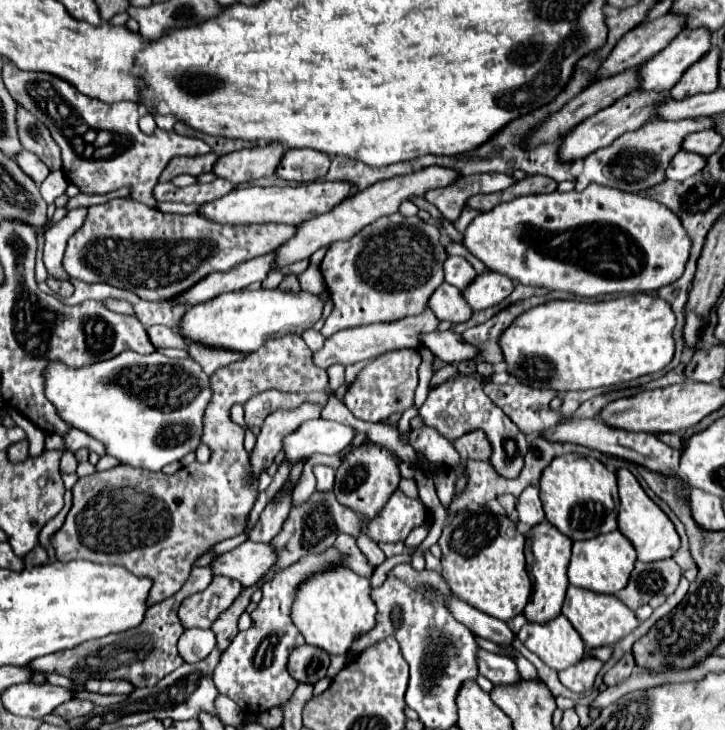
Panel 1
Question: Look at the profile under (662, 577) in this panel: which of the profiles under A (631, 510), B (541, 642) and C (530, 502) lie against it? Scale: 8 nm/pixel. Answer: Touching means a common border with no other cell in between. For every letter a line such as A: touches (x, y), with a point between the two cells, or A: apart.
A: touches (654, 560)
B: apart
C: apart

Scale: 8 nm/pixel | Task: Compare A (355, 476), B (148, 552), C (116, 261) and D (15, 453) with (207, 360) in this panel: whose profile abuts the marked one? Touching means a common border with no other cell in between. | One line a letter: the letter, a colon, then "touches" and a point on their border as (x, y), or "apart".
A: apart
B: touches (226, 365)
C: apart
D: apart

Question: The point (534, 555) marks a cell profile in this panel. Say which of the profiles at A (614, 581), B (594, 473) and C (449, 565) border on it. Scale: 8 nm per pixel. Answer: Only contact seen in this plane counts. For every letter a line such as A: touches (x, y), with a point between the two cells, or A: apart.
A: touches (568, 563)
B: touches (559, 530)
C: touches (527, 574)

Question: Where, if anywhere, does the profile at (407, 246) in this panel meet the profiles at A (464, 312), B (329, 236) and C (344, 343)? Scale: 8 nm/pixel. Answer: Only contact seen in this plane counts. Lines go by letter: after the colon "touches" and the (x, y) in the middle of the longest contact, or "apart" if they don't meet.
A: touches (433, 292)
B: touches (361, 229)
C: touches (376, 322)

